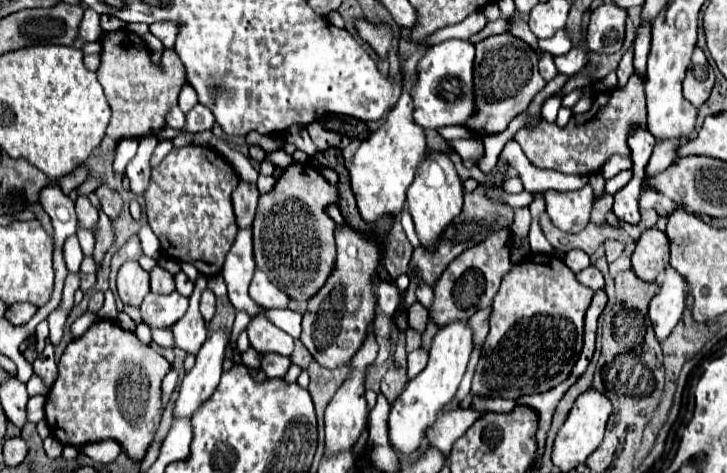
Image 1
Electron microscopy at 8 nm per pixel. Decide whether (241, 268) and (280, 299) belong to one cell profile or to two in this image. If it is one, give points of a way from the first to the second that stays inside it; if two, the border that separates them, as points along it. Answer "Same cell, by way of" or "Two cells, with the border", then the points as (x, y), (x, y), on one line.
Two cells, with the border (256, 268), (250, 284), (250, 296), (252, 300), (255, 300), (266, 310)

